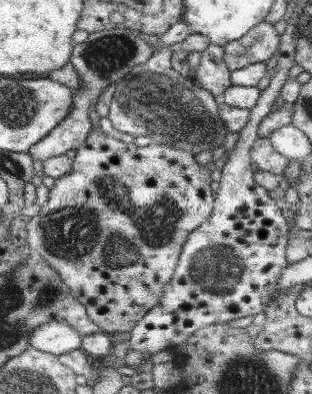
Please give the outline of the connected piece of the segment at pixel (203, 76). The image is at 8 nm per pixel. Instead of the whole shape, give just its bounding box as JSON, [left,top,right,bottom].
[191,44,233,99]

